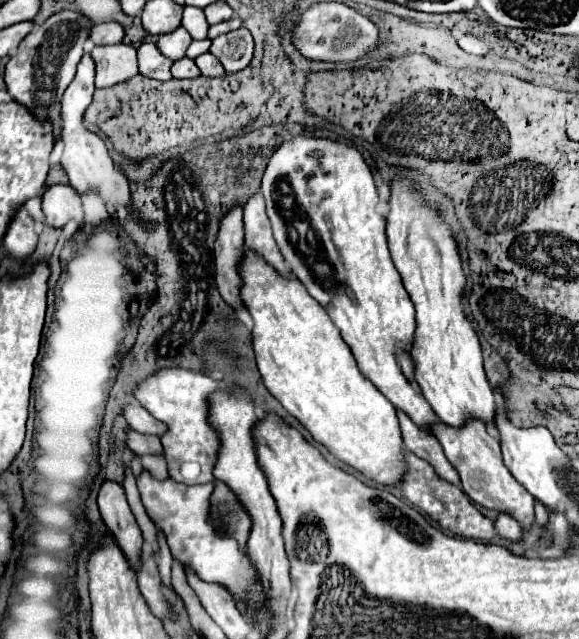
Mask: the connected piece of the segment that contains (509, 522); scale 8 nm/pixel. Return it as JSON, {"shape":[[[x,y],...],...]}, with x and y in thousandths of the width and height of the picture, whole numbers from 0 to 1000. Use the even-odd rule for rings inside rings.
{"shape":[[[862,806],[858,815],[855,815],[855,831],[862,840],[876,844],[876,847],[900,847],[903,844],[903,834],[900,834],[900,825],[889,812],[883,812],[879,806]]]}

